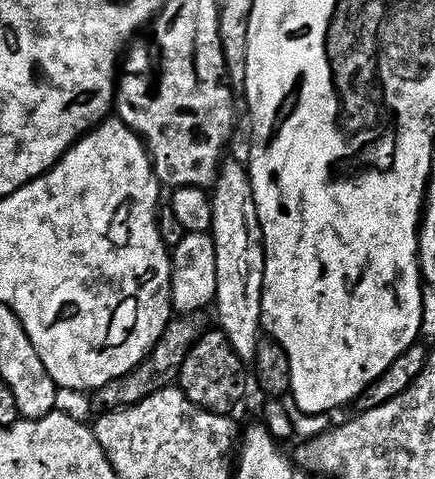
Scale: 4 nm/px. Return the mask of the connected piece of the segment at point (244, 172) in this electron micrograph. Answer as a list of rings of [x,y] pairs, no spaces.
[[[224,162],[219,168],[210,197],[213,209],[210,234],[217,249],[217,293],[213,311],[218,326],[227,334],[236,353],[243,360],[251,361],[257,353],[263,325],[265,249],[248,168],[244,164],[242,167],[239,163]]]

